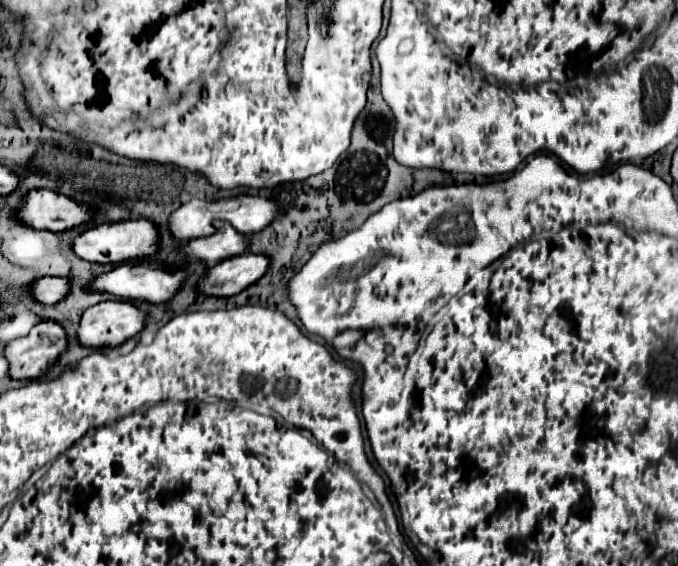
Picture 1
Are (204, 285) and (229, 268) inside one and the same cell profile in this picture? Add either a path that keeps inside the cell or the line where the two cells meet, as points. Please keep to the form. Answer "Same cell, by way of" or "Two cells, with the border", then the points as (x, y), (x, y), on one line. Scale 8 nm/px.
Same cell, by way of (216, 274)

